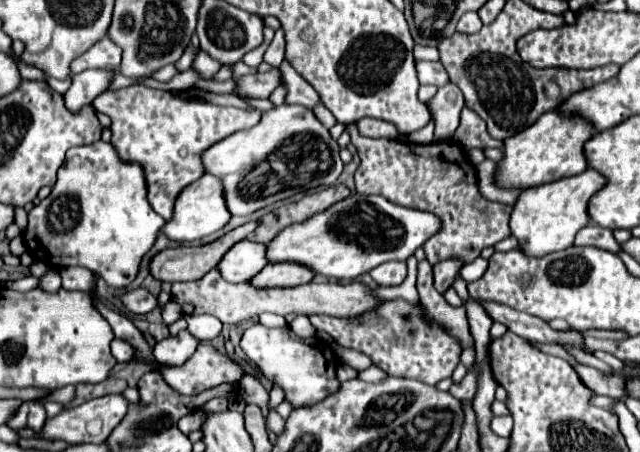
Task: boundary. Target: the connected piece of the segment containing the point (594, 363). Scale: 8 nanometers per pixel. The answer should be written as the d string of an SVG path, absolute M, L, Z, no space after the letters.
M562 345L562 347L571 354L580 364L589 365L605 373L613 373L613 370L599 358L595 357L594 354L586 354L582 350L574 348L569 345Z

